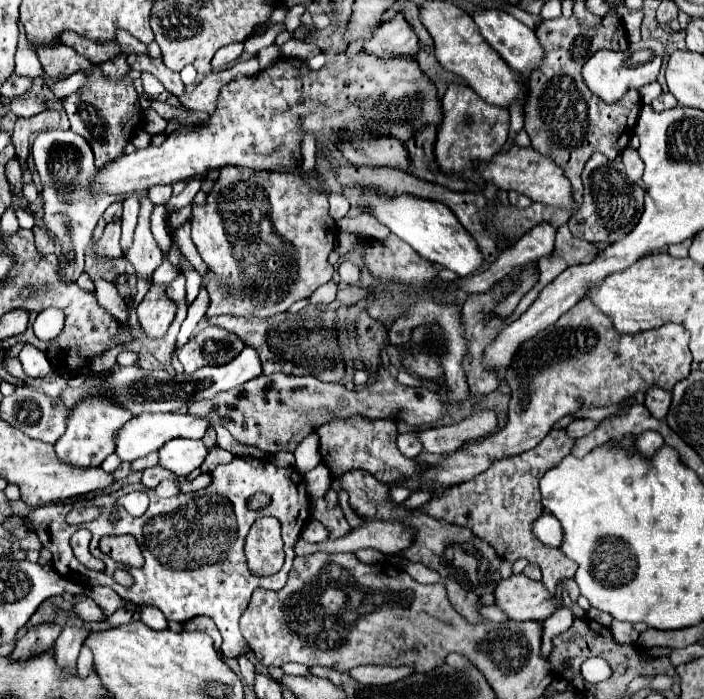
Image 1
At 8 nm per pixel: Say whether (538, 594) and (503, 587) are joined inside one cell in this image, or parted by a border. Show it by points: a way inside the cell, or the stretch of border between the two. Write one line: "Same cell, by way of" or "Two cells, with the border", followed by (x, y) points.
Same cell, by way of (536, 601)

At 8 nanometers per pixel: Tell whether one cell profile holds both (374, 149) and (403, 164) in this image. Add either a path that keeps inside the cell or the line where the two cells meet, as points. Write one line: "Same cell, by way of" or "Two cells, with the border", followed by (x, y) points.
Same cell, by way of (389, 154)

